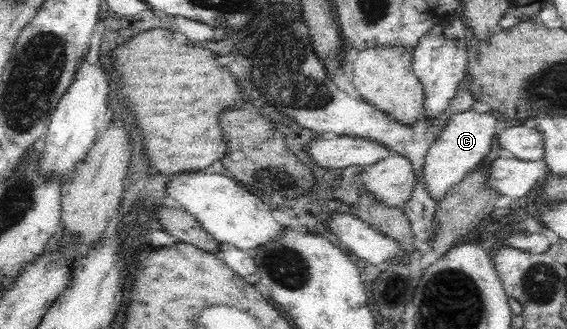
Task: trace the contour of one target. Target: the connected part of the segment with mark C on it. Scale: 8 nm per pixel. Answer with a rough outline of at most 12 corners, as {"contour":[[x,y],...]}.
{"contour":[[454,115],[429,148],[422,183],[436,203],[487,161],[496,117]]}

